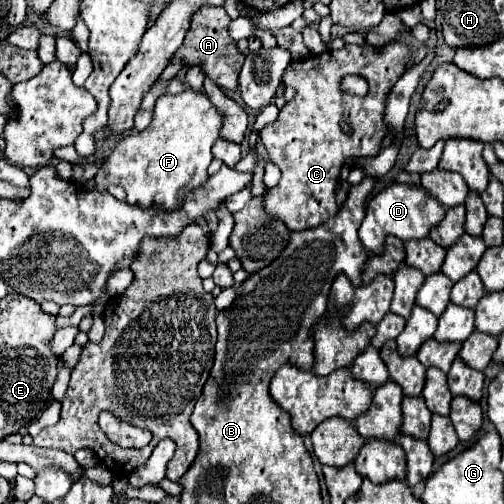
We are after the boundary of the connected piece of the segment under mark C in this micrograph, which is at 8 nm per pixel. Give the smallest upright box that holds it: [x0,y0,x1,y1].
[260,42,414,230]

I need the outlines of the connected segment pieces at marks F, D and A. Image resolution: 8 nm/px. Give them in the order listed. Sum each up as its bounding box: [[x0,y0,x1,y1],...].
[[94,90,222,212],[360,184,446,254],[170,6,244,90]]

